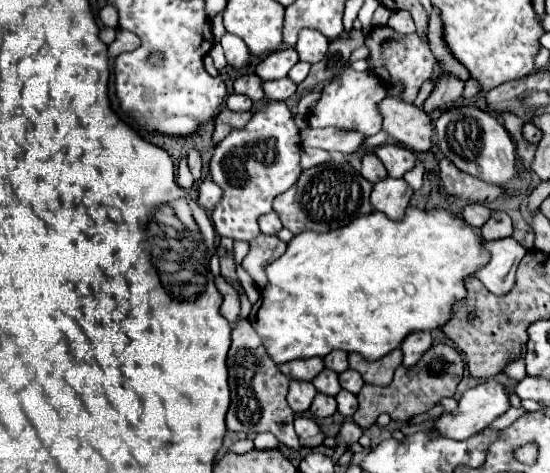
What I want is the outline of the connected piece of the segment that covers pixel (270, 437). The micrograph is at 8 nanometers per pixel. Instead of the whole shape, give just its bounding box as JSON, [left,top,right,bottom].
[254,432,278,450]

